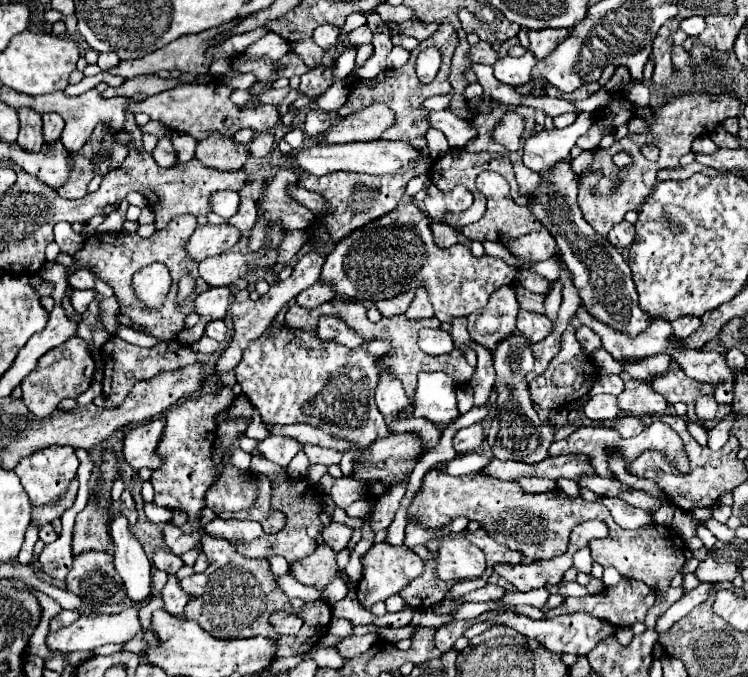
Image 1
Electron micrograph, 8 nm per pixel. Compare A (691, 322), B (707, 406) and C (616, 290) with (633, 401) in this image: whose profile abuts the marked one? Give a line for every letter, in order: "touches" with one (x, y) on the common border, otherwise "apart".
A: apart
B: apart
C: apart

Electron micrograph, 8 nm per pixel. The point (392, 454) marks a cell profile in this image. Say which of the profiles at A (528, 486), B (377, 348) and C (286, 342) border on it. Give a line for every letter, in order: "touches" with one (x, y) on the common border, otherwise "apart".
A: apart
B: apart
C: touches (377, 439)

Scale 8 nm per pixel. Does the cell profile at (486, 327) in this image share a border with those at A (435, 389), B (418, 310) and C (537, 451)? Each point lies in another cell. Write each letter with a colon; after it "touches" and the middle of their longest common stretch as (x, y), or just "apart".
A: apart
B: apart
C: touches (502, 339)

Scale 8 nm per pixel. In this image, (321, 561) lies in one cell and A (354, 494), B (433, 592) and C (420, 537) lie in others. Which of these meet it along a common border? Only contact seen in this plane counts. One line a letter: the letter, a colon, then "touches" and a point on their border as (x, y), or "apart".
A: apart
B: apart
C: apart

